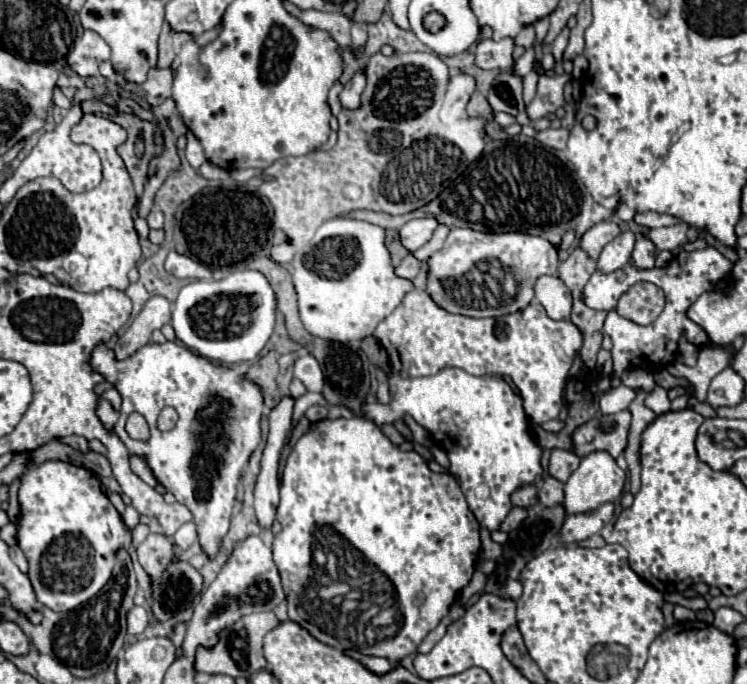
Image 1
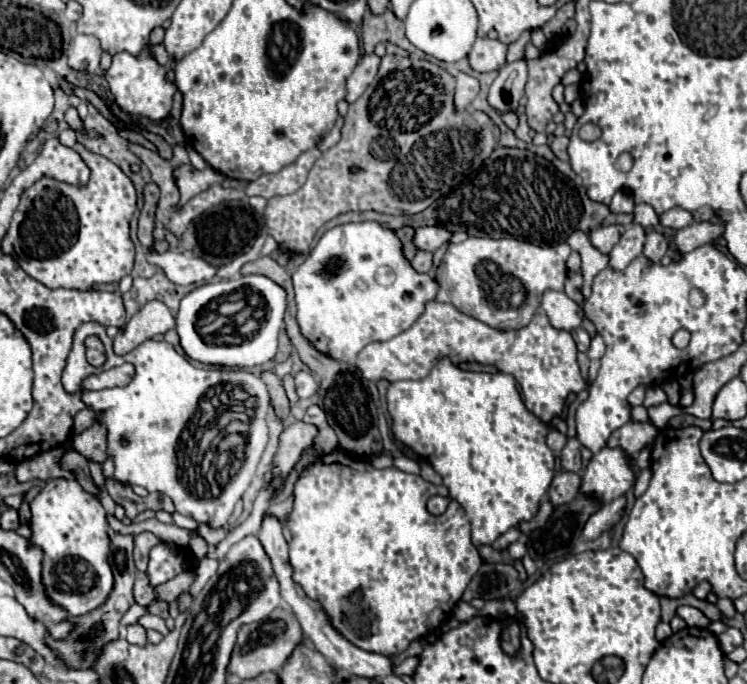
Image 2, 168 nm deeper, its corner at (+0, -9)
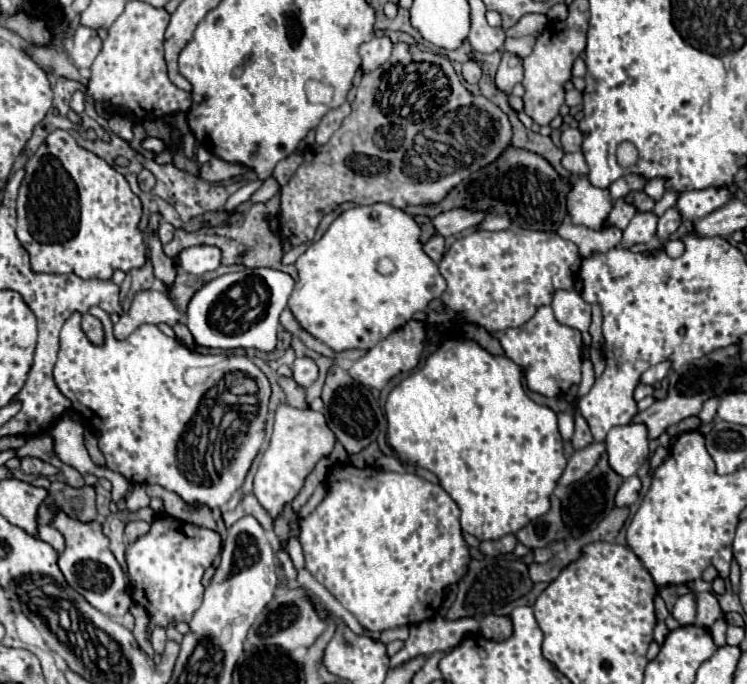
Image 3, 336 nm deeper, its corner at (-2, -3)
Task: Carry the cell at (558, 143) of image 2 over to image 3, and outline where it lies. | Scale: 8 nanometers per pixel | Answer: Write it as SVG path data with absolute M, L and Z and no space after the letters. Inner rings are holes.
M566 128L562 130L562 150L564 152L578 152L580 150L580 142L582 142L582 132L574 130L574 128Z

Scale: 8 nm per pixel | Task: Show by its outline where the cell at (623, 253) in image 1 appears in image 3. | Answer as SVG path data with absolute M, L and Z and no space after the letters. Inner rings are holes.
M636 212L636 216L632 218L632 222L628 224L628 228L622 234L622 242L620 248L632 248L634 244L646 244L654 238L656 234L656 222L658 218L652 212Z

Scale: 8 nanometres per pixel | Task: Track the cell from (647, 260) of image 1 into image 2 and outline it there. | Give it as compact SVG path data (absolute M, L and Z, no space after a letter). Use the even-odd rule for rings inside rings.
M650 232L648 236L646 236L646 244L644 244L644 256L648 258L648 260L652 260L652 262L660 262L660 258L668 252L668 248L670 248L670 240L664 236L664 234L660 234L660 232Z

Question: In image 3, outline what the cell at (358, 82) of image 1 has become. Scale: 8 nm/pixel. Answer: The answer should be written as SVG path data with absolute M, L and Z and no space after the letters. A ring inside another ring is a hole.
M374 36L372 40L364 42L360 46L360 58L362 58L362 74L370 74L378 66L382 66L392 52L392 42L386 36Z

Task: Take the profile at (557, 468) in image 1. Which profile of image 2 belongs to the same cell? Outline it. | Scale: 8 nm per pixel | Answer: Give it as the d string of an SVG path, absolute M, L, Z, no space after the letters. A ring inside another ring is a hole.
M570 438L566 442L566 446L560 452L560 462L562 462L562 468L564 470L580 472L582 458L580 458L580 442L578 442L578 438Z

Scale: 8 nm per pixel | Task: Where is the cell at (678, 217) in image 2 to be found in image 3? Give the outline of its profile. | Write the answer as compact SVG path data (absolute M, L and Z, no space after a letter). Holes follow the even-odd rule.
M706 188L706 190L692 190L684 192L676 200L676 210L680 212L682 220L698 220L706 214L714 212L716 208L724 206L730 200L730 192L726 188Z

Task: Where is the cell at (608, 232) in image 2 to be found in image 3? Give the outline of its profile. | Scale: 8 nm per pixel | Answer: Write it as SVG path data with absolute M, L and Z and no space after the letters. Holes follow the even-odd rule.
M616 200L614 206L612 206L612 210L610 210L610 214L608 214L608 218L606 218L606 222L604 222L604 226L602 226L602 230L612 228L612 226L624 230L628 226L628 222L632 220L634 214L636 214L634 206L626 204L624 200Z

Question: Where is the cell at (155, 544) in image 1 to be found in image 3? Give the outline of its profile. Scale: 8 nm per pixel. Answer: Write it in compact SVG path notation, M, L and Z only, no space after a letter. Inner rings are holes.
M130 522L126 526L126 540L128 542L136 542L136 538L148 534L148 530L150 530L150 524L148 522Z

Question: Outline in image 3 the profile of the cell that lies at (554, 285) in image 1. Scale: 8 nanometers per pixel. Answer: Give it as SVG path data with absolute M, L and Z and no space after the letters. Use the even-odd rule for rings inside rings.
M556 290L552 296L552 310L560 324L576 328L580 332L590 326L590 304L586 304L574 290Z

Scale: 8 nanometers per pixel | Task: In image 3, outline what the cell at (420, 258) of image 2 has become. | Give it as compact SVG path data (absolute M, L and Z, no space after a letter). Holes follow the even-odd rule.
M432 236L426 244L424 244L424 252L434 260L440 262L442 254L444 254L444 238L442 236Z

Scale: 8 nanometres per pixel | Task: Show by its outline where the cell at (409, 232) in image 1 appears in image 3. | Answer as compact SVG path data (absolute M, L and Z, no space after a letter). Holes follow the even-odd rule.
M450 210L450 212L442 212L436 218L432 218L432 224L434 224L436 234L442 236L442 238L446 238L446 236L460 234L460 232L476 226L482 218L484 218L484 214L480 214L480 212Z

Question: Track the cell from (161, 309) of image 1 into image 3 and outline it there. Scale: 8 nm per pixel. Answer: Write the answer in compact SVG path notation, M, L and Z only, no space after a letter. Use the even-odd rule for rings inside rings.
M144 290L138 292L132 300L130 310L120 316L118 324L114 324L114 336L118 340L124 340L142 324L168 324L174 326L180 320L180 312L176 310L174 302L164 294L156 290Z

